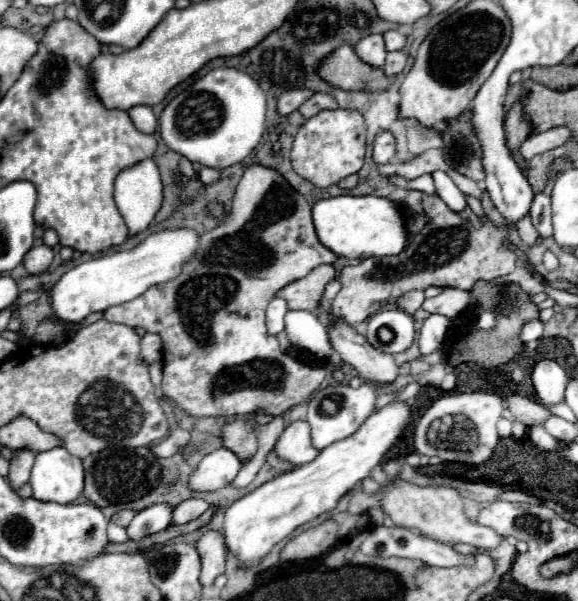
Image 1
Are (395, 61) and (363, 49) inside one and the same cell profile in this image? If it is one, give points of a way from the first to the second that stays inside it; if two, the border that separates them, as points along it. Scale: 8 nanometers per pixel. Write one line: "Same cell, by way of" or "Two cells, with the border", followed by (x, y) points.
Two cells, with the border (382, 68), (385, 65), (385, 60), (388, 52)

